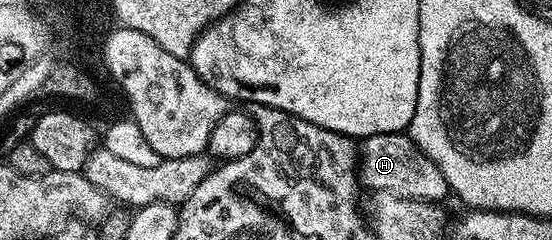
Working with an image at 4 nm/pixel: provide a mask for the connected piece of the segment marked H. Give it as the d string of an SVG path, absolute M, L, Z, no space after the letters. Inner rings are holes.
M399 132L394 134L380 134L367 136L360 145L358 151L358 177L361 184L368 187L367 190L382 191L394 193L395 196L405 197L406 200L426 200L428 202L435 202L438 197L442 196L446 187L443 182L436 181L436 184L428 184L428 171L430 172L430 165L426 157L414 152L414 145L412 141L405 135Z

